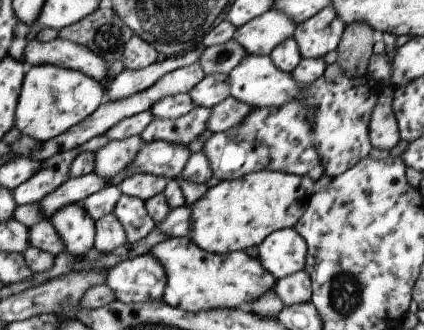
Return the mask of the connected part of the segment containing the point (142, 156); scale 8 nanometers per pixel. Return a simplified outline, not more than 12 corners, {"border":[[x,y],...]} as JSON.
{"border":[[144,144],[123,172],[108,178],[118,185],[136,172],[178,178],[190,154],[185,145]]}

